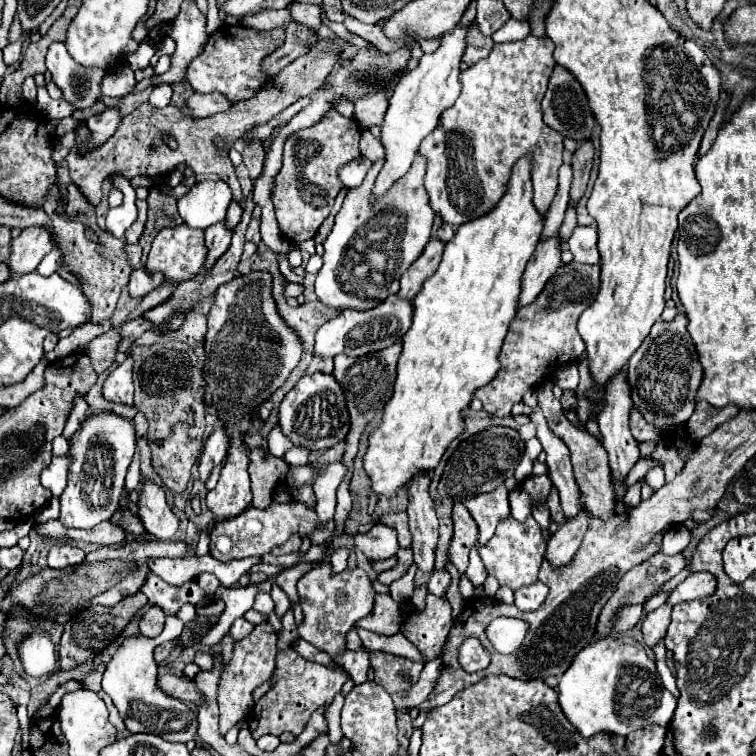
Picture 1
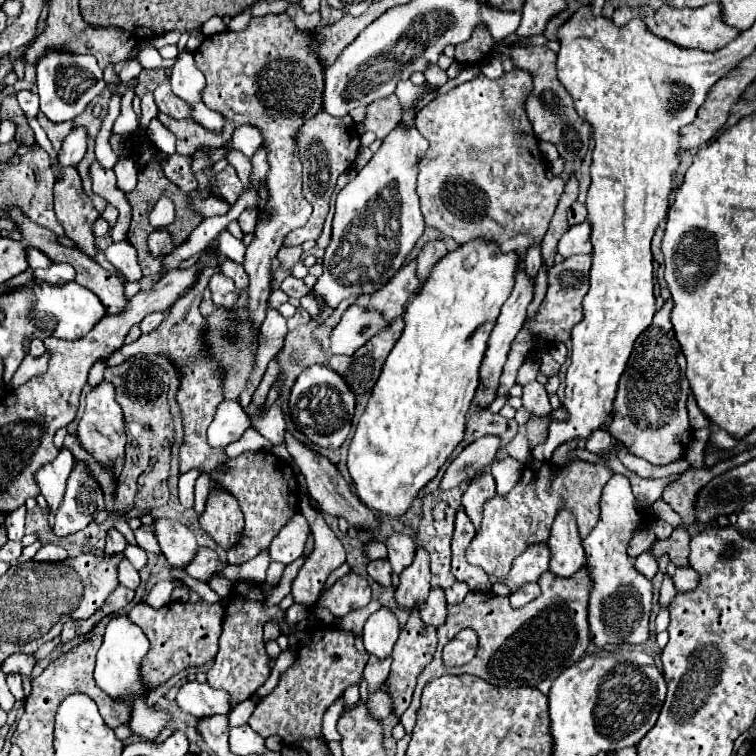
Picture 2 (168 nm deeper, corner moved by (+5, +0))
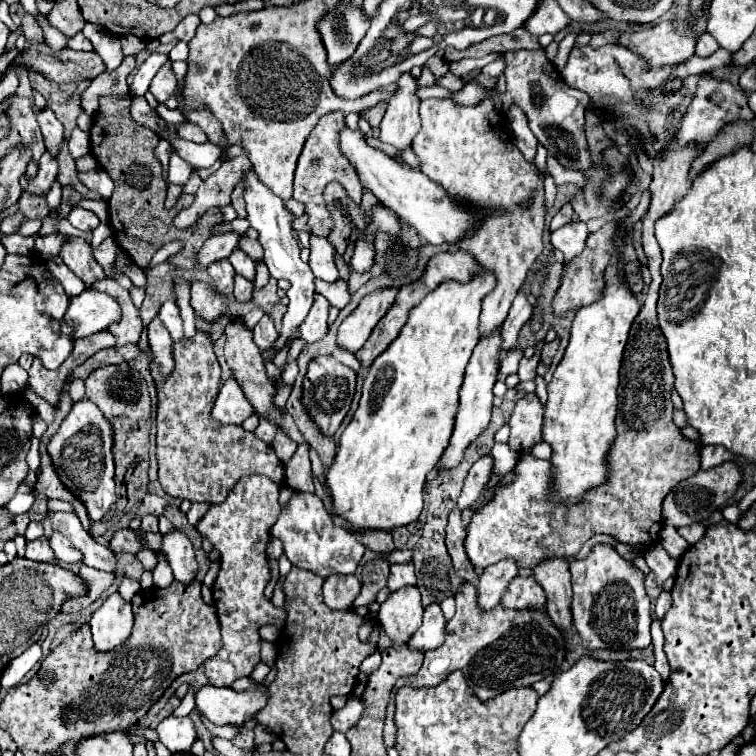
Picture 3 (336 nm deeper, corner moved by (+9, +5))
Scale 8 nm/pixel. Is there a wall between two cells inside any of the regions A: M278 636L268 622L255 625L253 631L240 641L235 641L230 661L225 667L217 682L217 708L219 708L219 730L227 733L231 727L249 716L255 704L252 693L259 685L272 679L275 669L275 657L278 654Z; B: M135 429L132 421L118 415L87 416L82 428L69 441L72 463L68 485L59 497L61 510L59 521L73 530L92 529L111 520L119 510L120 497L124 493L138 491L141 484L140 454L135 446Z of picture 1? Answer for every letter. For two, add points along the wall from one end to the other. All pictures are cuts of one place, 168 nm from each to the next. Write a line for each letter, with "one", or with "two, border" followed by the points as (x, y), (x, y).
A: one
B: two, border (136, 446), (123, 478), (125, 489)

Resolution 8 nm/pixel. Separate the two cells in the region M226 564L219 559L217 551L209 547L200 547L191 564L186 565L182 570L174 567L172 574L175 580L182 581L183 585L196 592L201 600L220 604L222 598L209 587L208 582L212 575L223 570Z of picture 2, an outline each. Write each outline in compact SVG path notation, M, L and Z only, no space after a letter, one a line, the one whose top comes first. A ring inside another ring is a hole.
M200 547L191 564L186 565L186 573L200 581L209 582L214 573L218 573L226 567L227 563L223 563L219 559L217 551L209 549L209 547Z
M174 567L172 574L175 580L182 581L183 585L188 586L191 590L196 592L201 600L211 604L220 604L220 601L222 601L222 598L209 587L208 582L200 581L199 579L197 580L187 575L185 568L181 570Z

